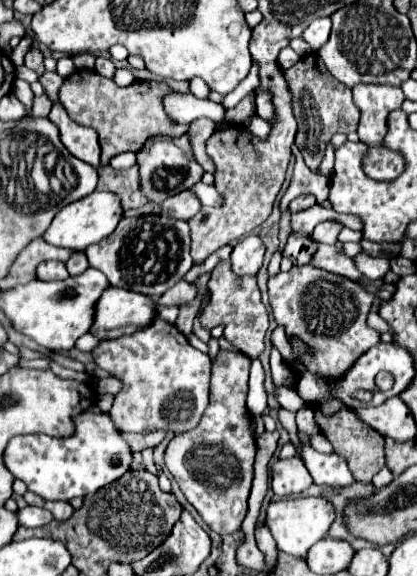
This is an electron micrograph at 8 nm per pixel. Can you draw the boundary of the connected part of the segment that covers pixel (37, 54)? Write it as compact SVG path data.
M32 45L30 49L28 49L28 53L26 53L26 67L28 69L32 69L32 71L36 71L38 75L42 75L44 73L44 63L42 63L42 51L38 49L38 45Z

